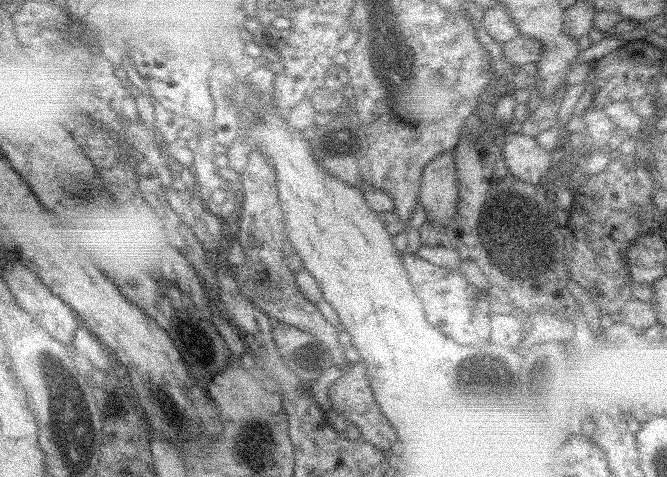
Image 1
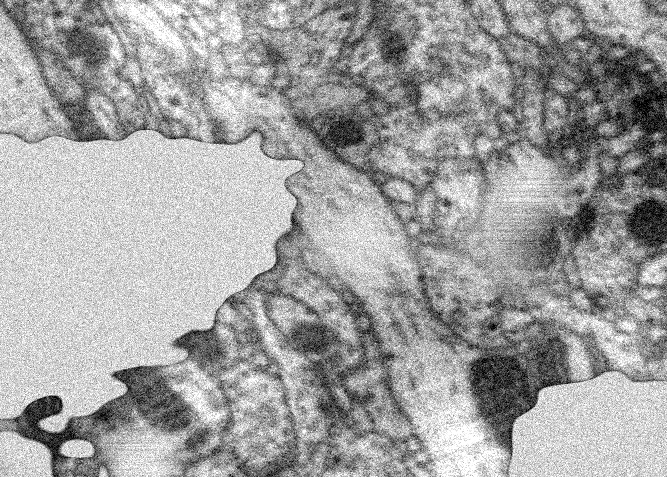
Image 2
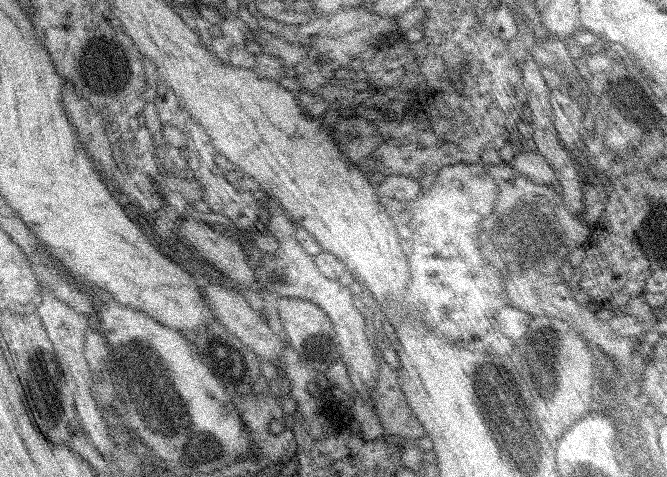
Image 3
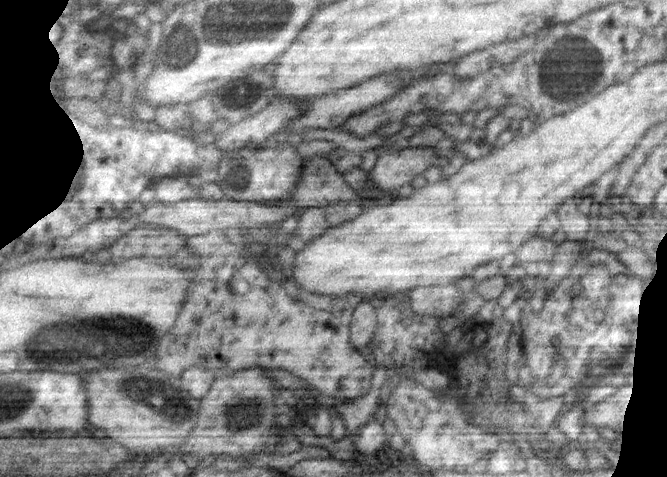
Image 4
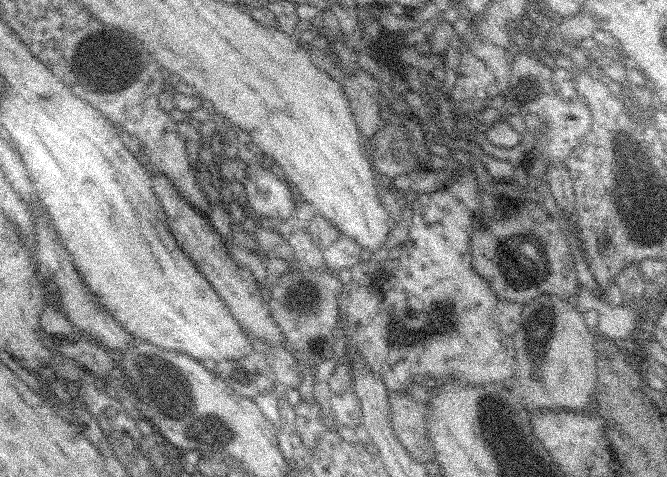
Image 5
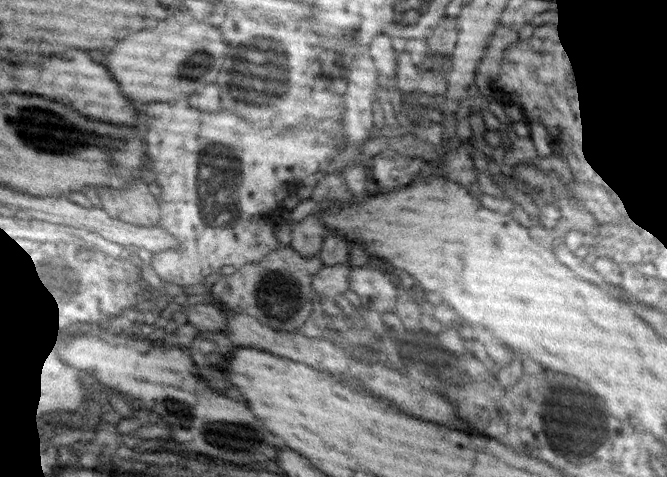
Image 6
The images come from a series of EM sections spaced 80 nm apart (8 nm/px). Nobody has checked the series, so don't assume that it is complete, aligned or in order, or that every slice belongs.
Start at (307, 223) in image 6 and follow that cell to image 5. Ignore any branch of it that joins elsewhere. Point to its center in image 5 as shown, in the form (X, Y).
(345, 253)

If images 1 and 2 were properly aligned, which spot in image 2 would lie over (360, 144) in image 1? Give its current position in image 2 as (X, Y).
(366, 137)

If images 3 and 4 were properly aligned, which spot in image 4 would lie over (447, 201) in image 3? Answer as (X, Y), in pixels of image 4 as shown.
(338, 355)

